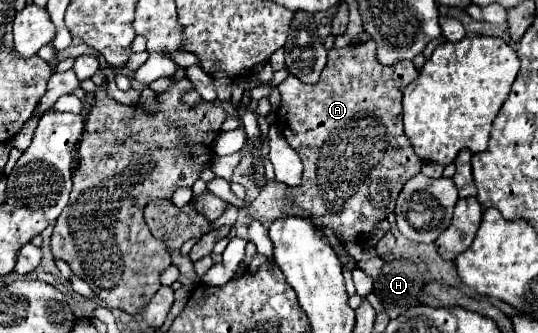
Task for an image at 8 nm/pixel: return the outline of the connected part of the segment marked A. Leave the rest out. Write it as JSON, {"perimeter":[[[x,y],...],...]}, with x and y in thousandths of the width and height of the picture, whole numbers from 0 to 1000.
{"perimeter":[[[688,114],[669,132],[613,150],[595,246],[565,252],[546,222],[535,222],[517,258],[524,312],[513,342],[513,378],[565,492],[561,553],[535,565],[528,601],[535,619],[554,619],[572,637],[580,661],[599,673],[599,691],[613,691],[628,715],[636,763],[643,763],[647,727],[662,727],[669,703],[691,697],[706,661],[732,637],[747,559],[781,517],[784,480],[747,396],[747,270],[773,228],[773,204],[762,180],[740,186],[736,198],[699,186],[699,126]]]}

